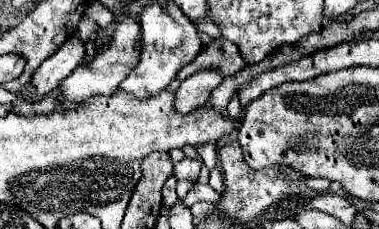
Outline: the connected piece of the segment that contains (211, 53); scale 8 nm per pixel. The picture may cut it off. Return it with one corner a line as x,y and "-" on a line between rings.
219,38
219,40
211,40
207,44
207,48
203,52
199,52
199,56
177,74
177,78
185,80
187,76
191,76
203,68
215,68
223,76
231,76
231,74
237,74
239,70
243,70
245,66
247,66
247,62
241,56
239,48
225,38

